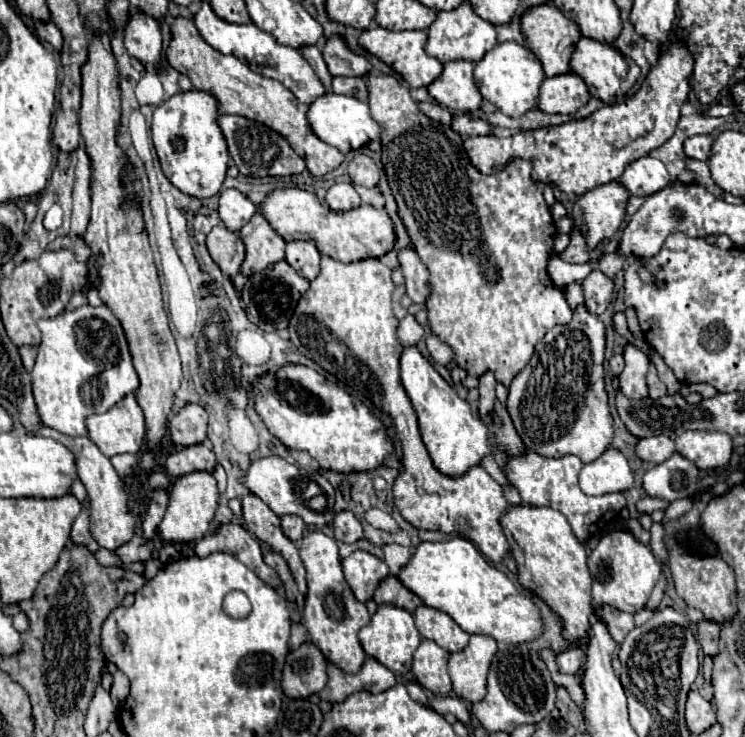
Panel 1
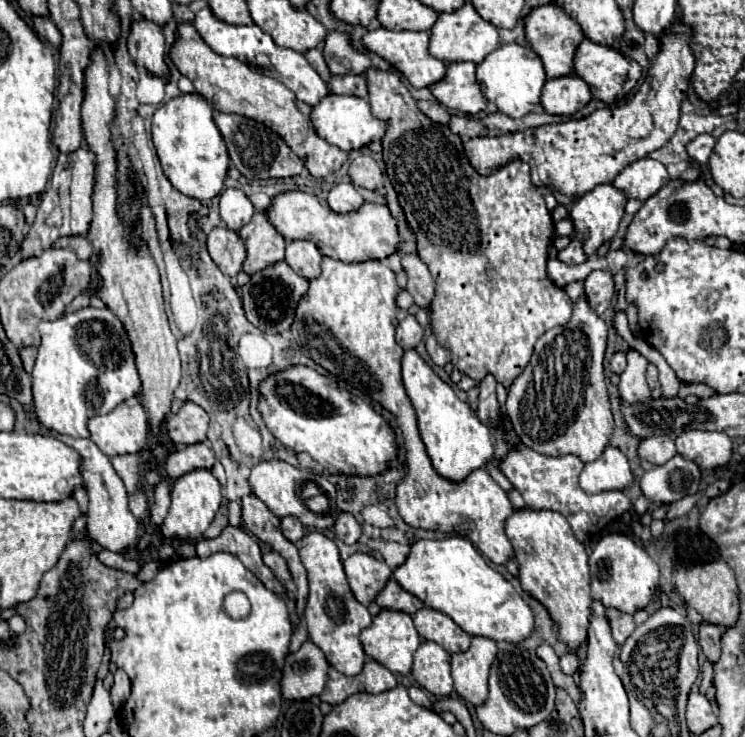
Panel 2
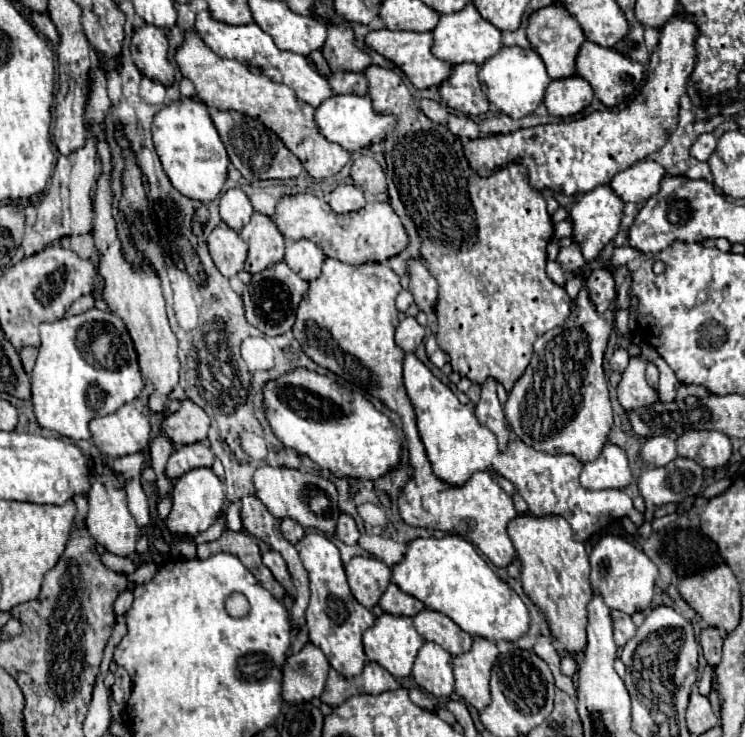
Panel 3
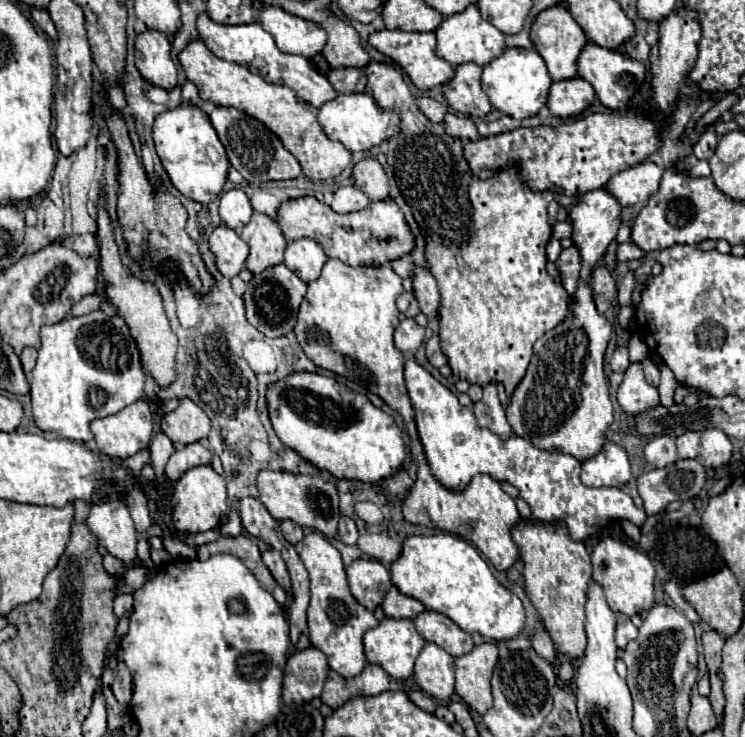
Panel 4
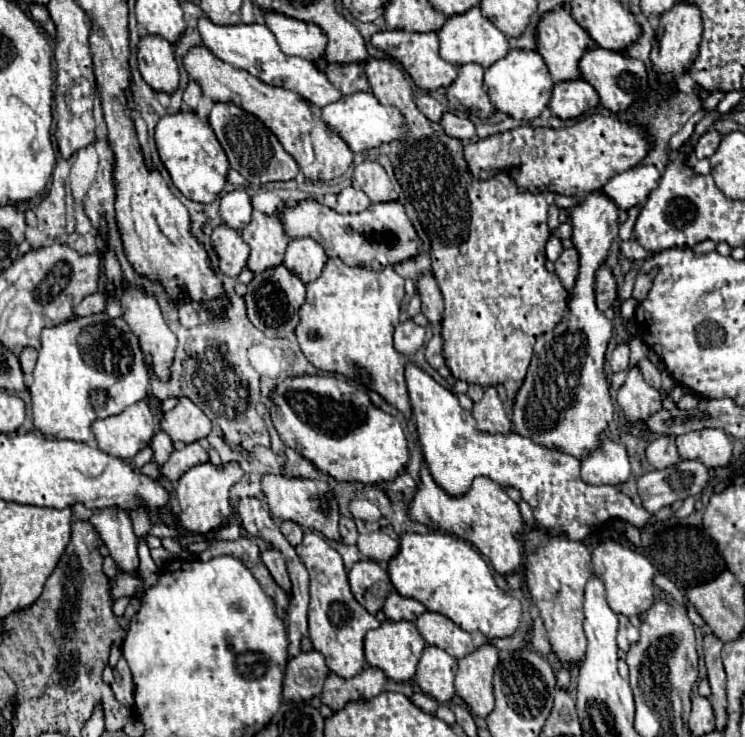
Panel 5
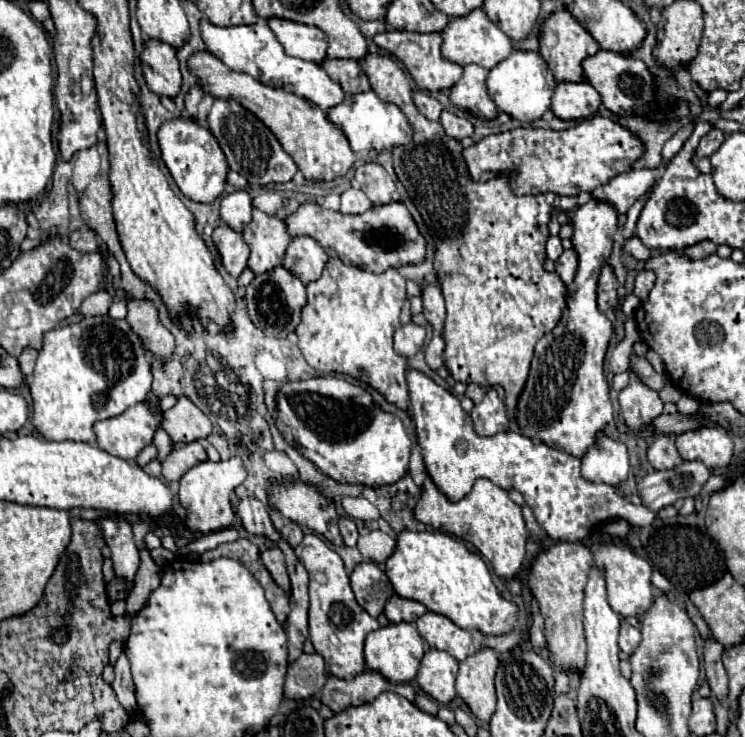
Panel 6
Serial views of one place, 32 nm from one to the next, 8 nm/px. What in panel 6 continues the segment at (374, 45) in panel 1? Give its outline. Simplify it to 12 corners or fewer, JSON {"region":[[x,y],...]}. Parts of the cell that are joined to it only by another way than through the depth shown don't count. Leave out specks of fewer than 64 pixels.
{"region":[[394,30],[374,44],[406,66],[418,88],[446,90],[462,66],[442,58],[436,32]]}

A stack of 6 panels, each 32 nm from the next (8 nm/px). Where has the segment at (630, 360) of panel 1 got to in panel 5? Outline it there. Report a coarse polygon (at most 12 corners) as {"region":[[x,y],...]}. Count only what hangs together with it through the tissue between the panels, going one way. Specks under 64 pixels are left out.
{"region":[[630,366],[618,404],[630,422],[662,408],[660,392]]}

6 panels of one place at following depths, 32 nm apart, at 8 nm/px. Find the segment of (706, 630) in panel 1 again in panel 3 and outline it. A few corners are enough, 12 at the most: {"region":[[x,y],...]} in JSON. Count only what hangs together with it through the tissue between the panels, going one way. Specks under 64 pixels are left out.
{"region":[[704,628],[700,646],[710,666],[720,662],[724,630]]}

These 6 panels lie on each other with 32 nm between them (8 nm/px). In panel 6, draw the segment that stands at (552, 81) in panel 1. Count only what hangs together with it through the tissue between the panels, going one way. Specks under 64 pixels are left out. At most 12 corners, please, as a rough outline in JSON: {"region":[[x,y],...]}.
{"region":[[558,82],[550,110],[562,120],[598,112],[586,82]]}

